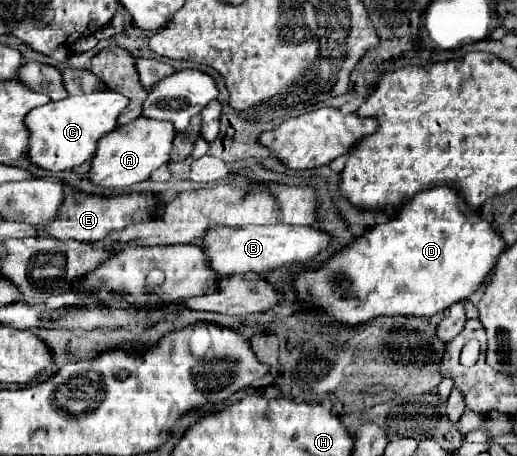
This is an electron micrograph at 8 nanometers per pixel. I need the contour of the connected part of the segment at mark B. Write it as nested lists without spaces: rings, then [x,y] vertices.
[[[245,225],[245,227],[213,227],[203,237],[203,247],[207,249],[213,271],[219,279],[241,273],[267,273],[293,263],[313,261],[319,253],[323,253],[333,237],[319,227],[301,227],[301,225]]]

